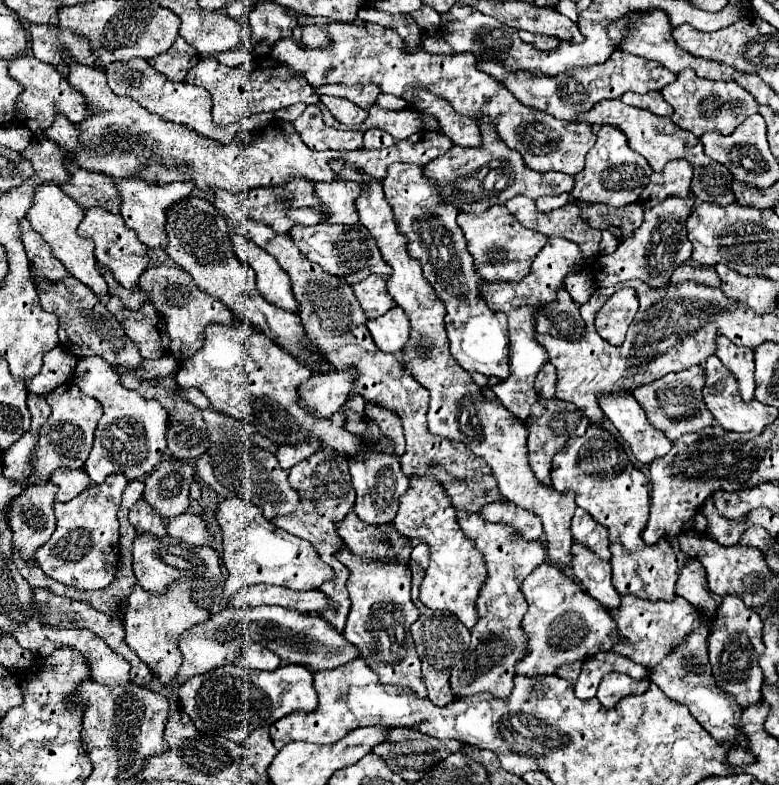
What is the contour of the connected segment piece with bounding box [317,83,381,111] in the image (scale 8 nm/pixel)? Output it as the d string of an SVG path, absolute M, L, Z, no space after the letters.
M363 83L363 85L351 85L351 87L345 87L345 85L323 85L317 89L319 95L337 95L337 97L345 97L353 103L357 103L361 109L369 111L373 105L375 105L375 99L377 95L381 93L381 89L377 85L371 85L371 83Z

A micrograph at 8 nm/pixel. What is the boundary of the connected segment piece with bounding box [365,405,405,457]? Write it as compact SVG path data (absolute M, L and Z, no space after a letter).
M367 405L365 413L367 413L367 421L375 421L379 425L383 435L395 445L395 455L401 457L405 453L405 439L403 439L401 419L395 413L391 413L387 409L381 409L377 405Z

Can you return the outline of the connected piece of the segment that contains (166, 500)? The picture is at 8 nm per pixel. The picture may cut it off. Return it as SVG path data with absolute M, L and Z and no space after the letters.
M175 457L161 461L145 481L145 499L163 517L175 517L189 507L189 489L195 469Z

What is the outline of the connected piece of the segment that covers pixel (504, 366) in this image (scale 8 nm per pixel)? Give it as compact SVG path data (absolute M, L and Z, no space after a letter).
M389 165L387 177L383 179L383 191L387 203L393 207L395 219L399 221L399 231L409 239L409 255L421 263L425 279L447 307L445 323L451 341L451 355L465 371L477 371L485 377L505 381L509 377L507 317L503 313L493 313L483 297L479 297L479 283L483 279L475 271L463 231L455 223L455 205L443 203L439 187L431 177L423 175L421 165Z

